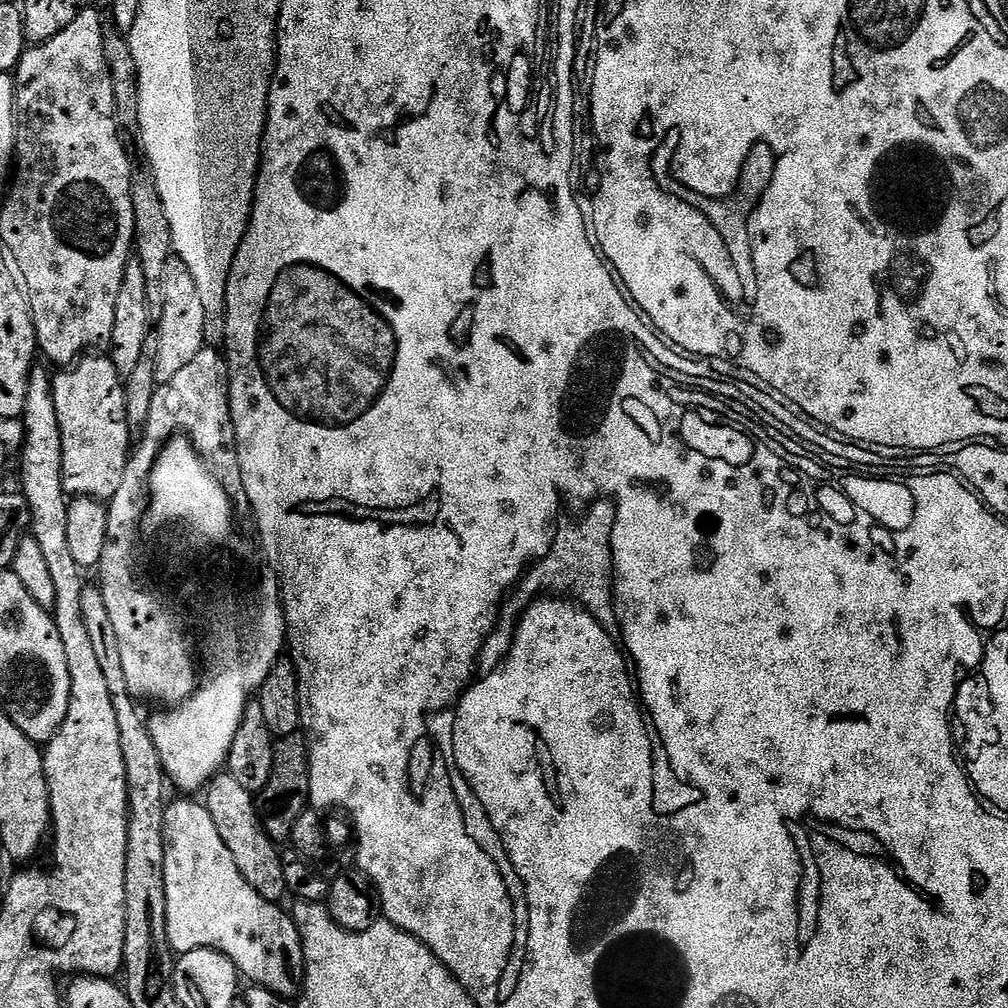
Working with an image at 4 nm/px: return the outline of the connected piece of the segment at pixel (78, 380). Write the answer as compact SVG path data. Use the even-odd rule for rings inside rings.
M85 354L75 364L61 367L53 375L52 393L62 430L65 493L72 498L89 496L105 502L112 500L122 482L122 474L126 474L128 453L134 444L126 418L124 380L114 362L104 354Z

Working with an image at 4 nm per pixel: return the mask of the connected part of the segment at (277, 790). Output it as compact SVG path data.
M303 735L281 736L272 746L270 782L258 793L256 810L268 829L268 837L277 842L292 839L294 822L309 807L310 770L308 769L308 741Z

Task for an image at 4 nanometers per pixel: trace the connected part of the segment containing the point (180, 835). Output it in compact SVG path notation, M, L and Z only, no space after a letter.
M180 798L184 800L173 799L164 810L164 844L166 846L166 934L168 935L168 944L173 953L183 954L190 950L198 950L199 948L212 948L215 952L223 952L230 958L230 962L234 962L237 973L241 977L244 976L255 987L265 988L279 996L289 998L299 997L300 989L304 986L304 951L302 950L302 942L300 935L296 929L296 923L292 921L291 915L287 911L283 912L280 904L271 904L266 898L262 898L262 894L258 894L258 890L254 890L254 886L250 886L250 882L246 882L246 878L242 878L242 873L238 871L238 865L234 862L234 857L230 855L230 850L226 850L226 842L222 842L218 829L214 826L214 818L210 818L208 809L203 803L196 798Z

